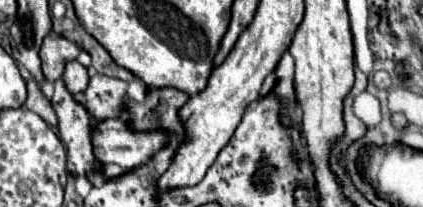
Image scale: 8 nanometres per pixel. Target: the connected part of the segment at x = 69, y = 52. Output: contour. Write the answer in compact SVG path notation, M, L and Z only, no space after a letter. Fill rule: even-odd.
M49 35L43 41L41 47L41 61L43 61L43 73L47 81L55 81L63 75L63 67L69 61L75 61L81 53L81 47L63 35Z

